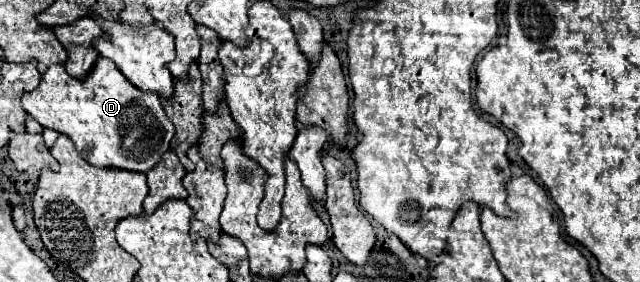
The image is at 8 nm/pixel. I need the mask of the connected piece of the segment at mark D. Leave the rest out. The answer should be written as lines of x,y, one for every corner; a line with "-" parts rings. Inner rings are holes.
99,57
85,81
73,79
63,65
51,65
41,77
35,91
21,99
23,109
45,129
67,135
81,157
105,169
125,169
145,173
161,161
169,151
175,135
173,123
167,119
155,93
141,93
131,85
113,61

